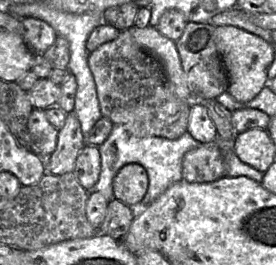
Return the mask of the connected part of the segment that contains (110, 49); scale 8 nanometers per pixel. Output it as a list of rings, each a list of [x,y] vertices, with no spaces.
[[[130,30],[121,31],[116,39],[90,52],[88,65],[94,77],[102,116],[111,120],[113,124],[122,125],[129,133],[139,138],[157,136],[175,140],[187,132],[190,102],[175,95],[160,60],[142,48],[133,39]]]

